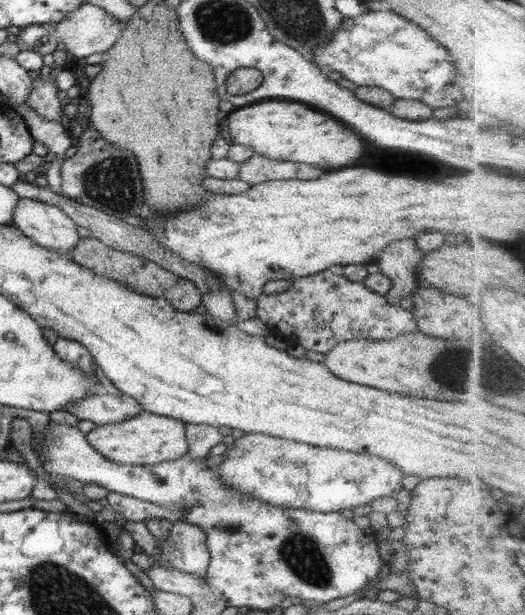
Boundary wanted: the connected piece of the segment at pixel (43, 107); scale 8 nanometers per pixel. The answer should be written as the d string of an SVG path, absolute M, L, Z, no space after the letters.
M31 70L31 77L34 79L33 90L27 97L27 103L36 109L41 117L61 122L64 104L61 104L61 99L57 96L57 83L51 80L50 76L41 78L40 73L35 70Z

